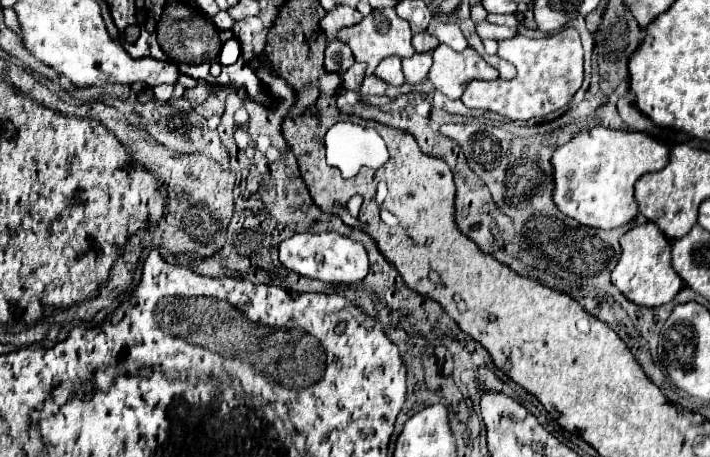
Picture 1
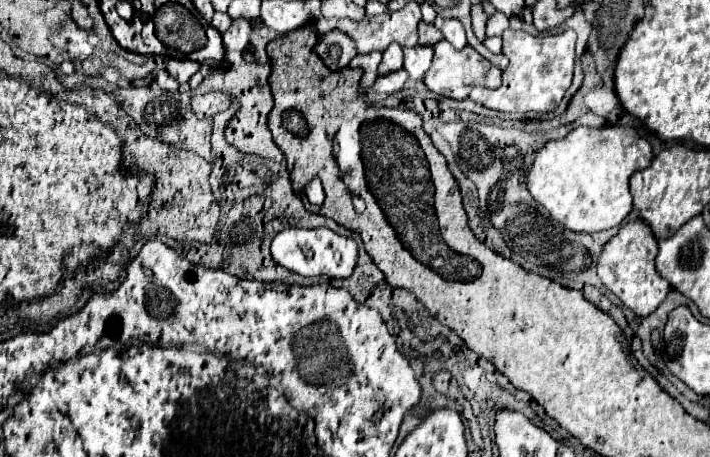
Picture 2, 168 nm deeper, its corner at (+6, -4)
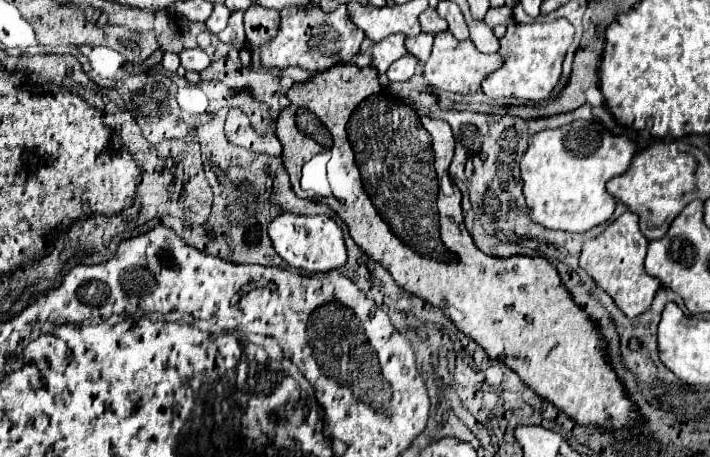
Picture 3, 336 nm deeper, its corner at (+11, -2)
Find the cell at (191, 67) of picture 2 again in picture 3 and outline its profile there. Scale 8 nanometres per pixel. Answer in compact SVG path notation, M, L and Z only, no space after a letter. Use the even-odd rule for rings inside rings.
M186 49L180 53L180 63L186 71L202 71L210 65L210 59L202 49Z

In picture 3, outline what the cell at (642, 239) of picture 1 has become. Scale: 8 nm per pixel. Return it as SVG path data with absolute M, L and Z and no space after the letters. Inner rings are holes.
M626 211L614 223L610 223L606 231L600 233L596 239L586 241L580 255L580 267L596 281L598 287L602 287L614 299L614 303L630 319L646 313L654 301L656 291L660 289L660 281L644 271L646 249L648 239L638 227L638 215Z

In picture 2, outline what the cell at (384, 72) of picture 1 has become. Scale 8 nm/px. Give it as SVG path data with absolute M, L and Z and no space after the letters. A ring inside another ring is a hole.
M391 43L383 51L383 61L379 65L379 75L387 75L399 71L403 67L403 47L399 43Z

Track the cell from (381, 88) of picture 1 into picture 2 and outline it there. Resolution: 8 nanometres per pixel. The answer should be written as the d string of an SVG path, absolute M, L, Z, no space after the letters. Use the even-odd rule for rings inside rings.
M405 69L403 71L393 71L389 75L379 77L373 85L373 91L375 93L395 93L395 91L403 89L407 81L409 81L409 73Z

